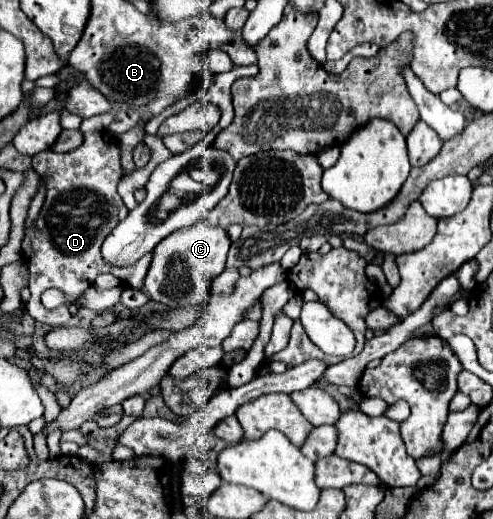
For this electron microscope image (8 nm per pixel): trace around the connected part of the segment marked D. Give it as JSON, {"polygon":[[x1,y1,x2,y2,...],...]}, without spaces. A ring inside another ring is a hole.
{"polygon":[[109,131,85,133,85,141,79,149,71,153,45,151,34,155,32,168,45,181,47,193,41,213,33,223,33,235,25,239,23,261,29,267,29,291,31,291,31,299,25,305,27,313,39,323,51,327,66,326,71,319,68,306,47,311,41,305,39,297,45,289,55,287,63,291,72,301,83,293,83,289,91,287,97,275,101,273,111,273,123,285,141,289,150,266,152,252,141,258,143,265,131,267,113,267,105,263,105,259,101,257,101,243,127,213,121,197,117,195,117,183,123,175,117,137,113,137],[37,223,41,225,45,223,45,227,49,227,49,233,47,229,41,229]]}

